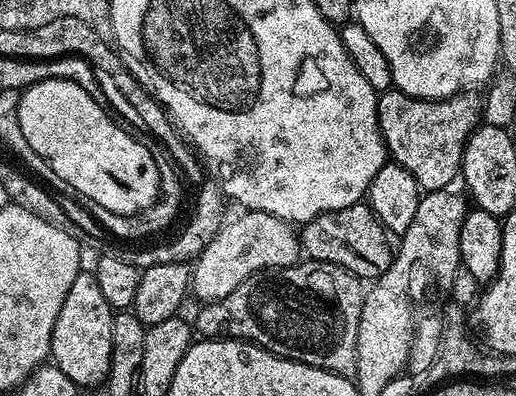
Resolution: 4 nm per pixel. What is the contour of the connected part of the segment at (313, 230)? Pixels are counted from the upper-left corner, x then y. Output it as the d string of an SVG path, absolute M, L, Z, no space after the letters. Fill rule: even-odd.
M366 203L328 211L316 219L305 222L300 229L300 240L302 253L309 260L336 263L336 267L344 267L359 279L373 279L384 275L384 271L392 267L396 252L391 234L386 232L381 219Z

